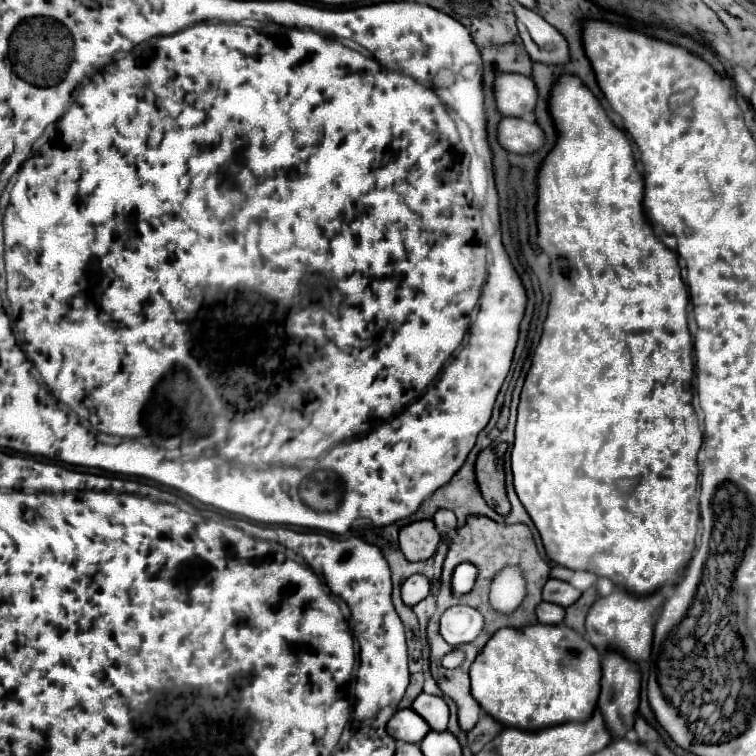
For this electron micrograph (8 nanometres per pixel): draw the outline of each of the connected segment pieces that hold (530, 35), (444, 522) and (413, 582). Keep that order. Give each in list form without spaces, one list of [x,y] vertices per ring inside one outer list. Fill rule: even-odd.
[[[516,2],[514,10],[516,10],[516,24],[520,30],[520,38],[526,46],[526,52],[530,54],[530,58],[534,62],[542,62],[546,66],[564,66],[570,62],[570,48],[566,44],[566,38],[558,32],[558,28],[554,28],[552,24],[548,24],[538,12],[528,10],[518,6]]]
[[[438,510],[438,512],[434,514],[434,524],[436,524],[436,528],[438,528],[442,534],[458,528],[458,520],[456,520],[456,514],[454,514],[452,510]]]
[[[414,574],[402,584],[402,600],[410,608],[416,606],[420,600],[424,600],[428,592],[430,592],[430,582],[422,574]]]

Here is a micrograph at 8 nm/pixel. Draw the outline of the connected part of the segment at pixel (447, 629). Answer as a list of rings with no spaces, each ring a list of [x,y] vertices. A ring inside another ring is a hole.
[[[470,606],[448,608],[440,618],[440,634],[450,646],[468,644],[482,630],[482,614]]]

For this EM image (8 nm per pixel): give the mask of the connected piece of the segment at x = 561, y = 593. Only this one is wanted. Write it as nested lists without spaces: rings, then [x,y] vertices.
[[[550,578],[546,584],[544,584],[544,600],[546,602],[554,602],[554,604],[560,604],[560,606],[570,606],[572,602],[576,602],[580,596],[580,590],[574,588],[570,582],[564,582],[564,580],[554,580]]]

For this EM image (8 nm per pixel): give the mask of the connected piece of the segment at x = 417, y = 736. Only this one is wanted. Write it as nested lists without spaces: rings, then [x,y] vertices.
[[[398,710],[386,724],[386,732],[394,740],[404,740],[404,742],[420,742],[428,732],[430,726],[422,716],[418,716],[414,710]]]

